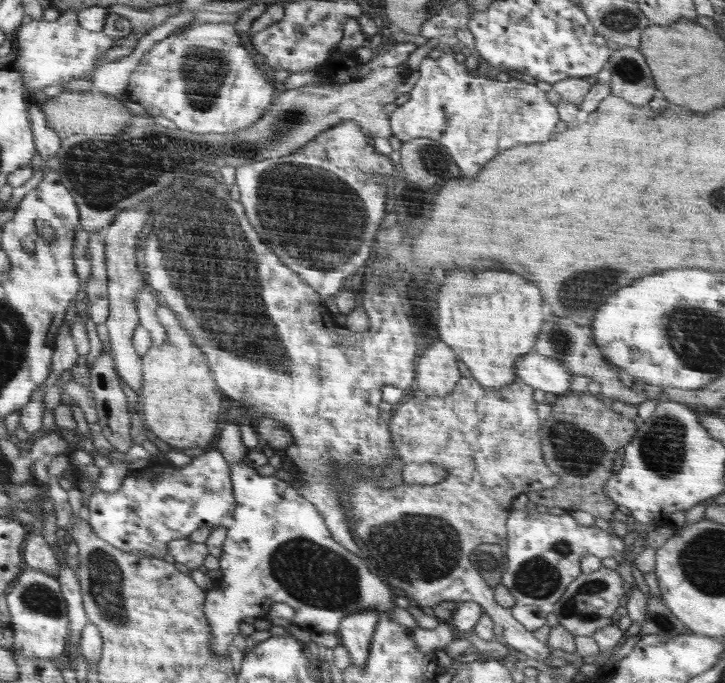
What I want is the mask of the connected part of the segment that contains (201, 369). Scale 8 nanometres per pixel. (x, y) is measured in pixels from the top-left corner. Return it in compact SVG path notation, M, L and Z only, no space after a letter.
M166 304L157 308L157 315L160 323L166 328L168 338L161 346L154 345L143 358L144 364L144 402L141 405L146 425L165 442L169 443L172 448L202 448L207 450L216 436L220 432L220 388L216 384L216 378L208 366L208 358L202 352L202 348L198 348L194 344L194 336L182 328L183 320L171 307Z

